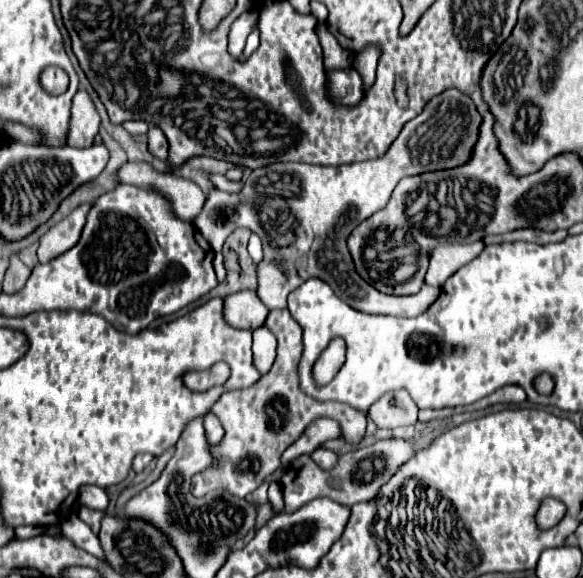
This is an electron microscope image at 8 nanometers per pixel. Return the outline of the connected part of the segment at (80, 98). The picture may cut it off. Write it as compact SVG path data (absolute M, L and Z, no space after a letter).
M78 90L72 98L72 110L70 110L70 126L66 134L66 144L76 148L88 148L94 144L94 136L100 128L98 112L88 98L84 90Z

